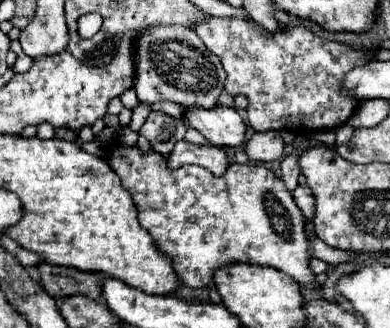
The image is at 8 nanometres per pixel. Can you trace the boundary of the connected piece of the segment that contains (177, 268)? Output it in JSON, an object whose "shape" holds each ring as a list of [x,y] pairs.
{"shape":[[[122,144],[106,154],[106,158],[110,168],[120,176],[122,186],[132,194],[142,228],[146,228],[156,246],[166,256],[170,256],[172,268],[182,284],[192,288],[210,286],[214,268],[230,262],[246,262],[272,266],[306,284],[308,288],[316,288],[314,274],[308,268],[310,246],[306,246],[304,216],[296,206],[292,194],[286,190],[284,182],[262,164],[230,164],[222,176],[214,176],[202,166],[182,166],[172,170],[166,164],[166,156],[154,150],[142,152],[138,146]]]}

